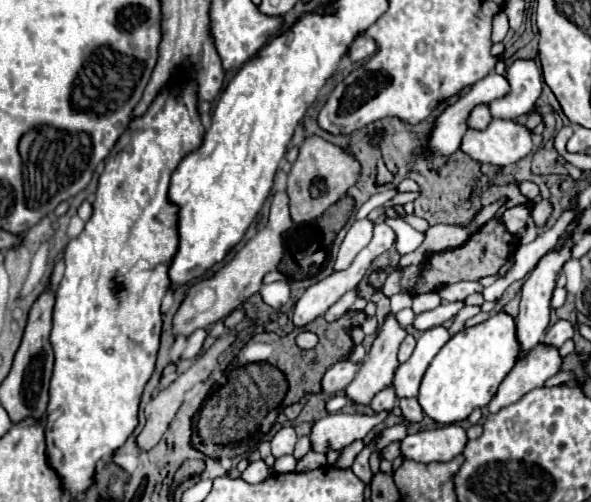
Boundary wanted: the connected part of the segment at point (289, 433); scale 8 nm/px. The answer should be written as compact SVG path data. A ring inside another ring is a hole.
M292 426L282 428L274 438L272 438L272 456L280 458L286 454L294 452L294 444L296 444L296 430Z

